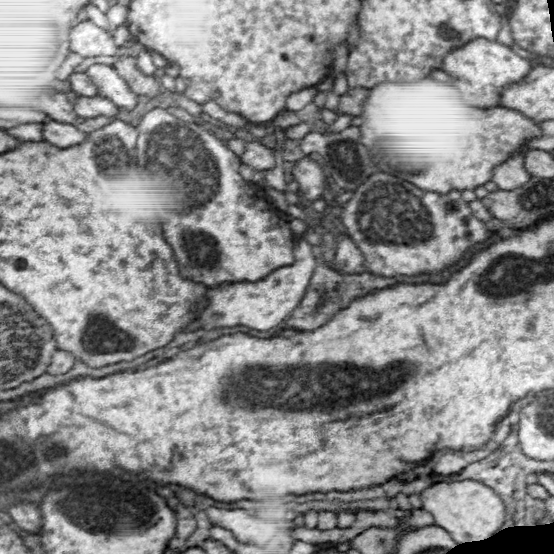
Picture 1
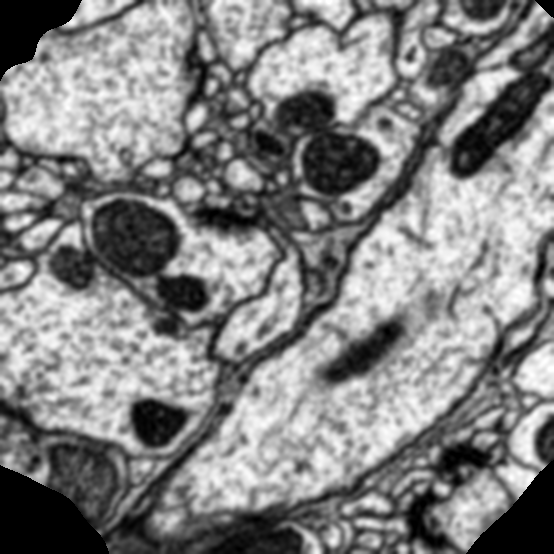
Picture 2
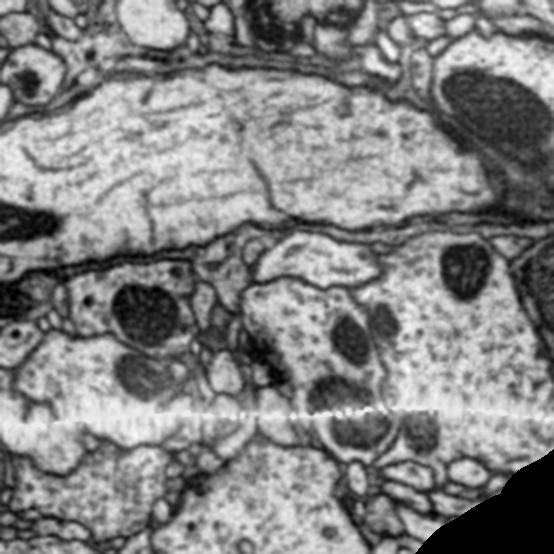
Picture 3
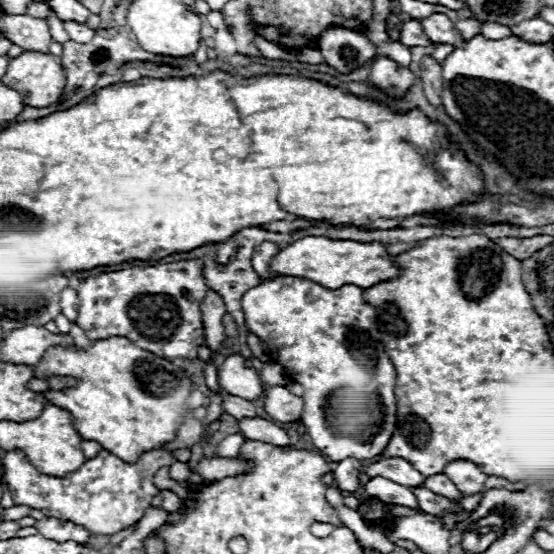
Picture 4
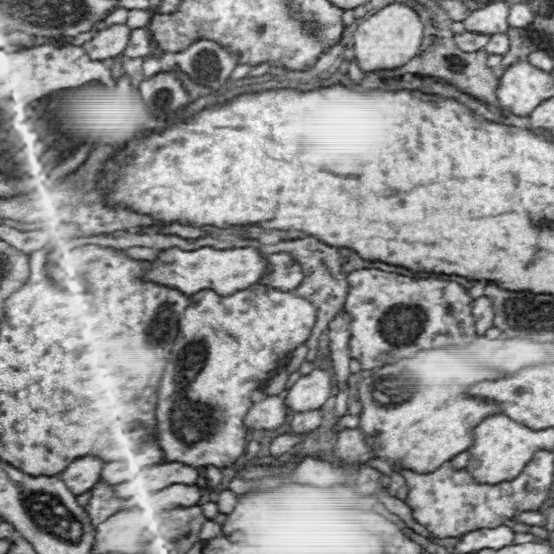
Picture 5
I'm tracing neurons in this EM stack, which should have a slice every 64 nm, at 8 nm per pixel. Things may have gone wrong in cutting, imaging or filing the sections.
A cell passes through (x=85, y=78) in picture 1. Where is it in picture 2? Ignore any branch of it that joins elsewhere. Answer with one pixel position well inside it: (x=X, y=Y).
(x=17, y=222)

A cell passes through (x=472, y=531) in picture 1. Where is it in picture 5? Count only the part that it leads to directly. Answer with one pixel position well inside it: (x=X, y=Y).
(x=392, y=37)

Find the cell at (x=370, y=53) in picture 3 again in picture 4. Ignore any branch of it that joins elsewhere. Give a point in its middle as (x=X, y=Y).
(x=386, y=74)

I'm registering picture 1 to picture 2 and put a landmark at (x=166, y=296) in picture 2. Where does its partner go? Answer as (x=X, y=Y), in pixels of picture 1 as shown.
(x=174, y=233)

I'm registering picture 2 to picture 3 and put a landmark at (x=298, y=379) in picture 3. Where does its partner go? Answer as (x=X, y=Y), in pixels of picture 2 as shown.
(x=184, y=227)

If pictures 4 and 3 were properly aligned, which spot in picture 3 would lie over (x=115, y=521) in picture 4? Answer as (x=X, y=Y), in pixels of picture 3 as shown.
(x=122, y=521)

